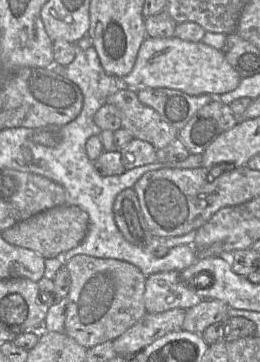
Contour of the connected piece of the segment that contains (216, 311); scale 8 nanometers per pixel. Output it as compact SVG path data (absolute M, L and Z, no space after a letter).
M207 299L186 310L182 329L202 334L210 325L221 322L228 315L228 304L217 299Z

